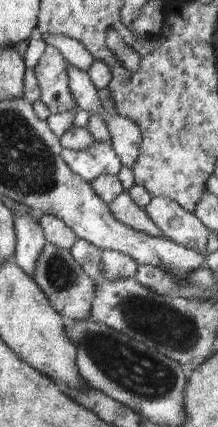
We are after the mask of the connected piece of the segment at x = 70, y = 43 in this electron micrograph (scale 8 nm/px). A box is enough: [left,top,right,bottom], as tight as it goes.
[30,29,93,72]

